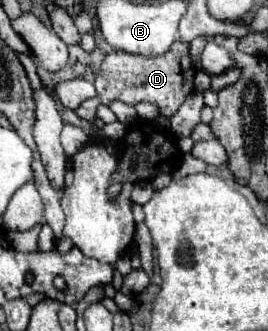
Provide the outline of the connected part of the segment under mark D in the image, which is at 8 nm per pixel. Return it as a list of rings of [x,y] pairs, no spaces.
[[[174,42],[172,48],[156,58],[146,58],[138,54],[126,54],[126,52],[110,52],[106,60],[102,62],[100,72],[96,74],[96,96],[86,100],[80,108],[76,108],[76,114],[84,120],[94,122],[98,106],[108,106],[114,100],[126,102],[126,104],[140,104],[140,102],[152,102],[160,108],[164,116],[172,116],[178,106],[184,102],[184,98],[192,92],[192,62],[188,56],[188,44]]]

